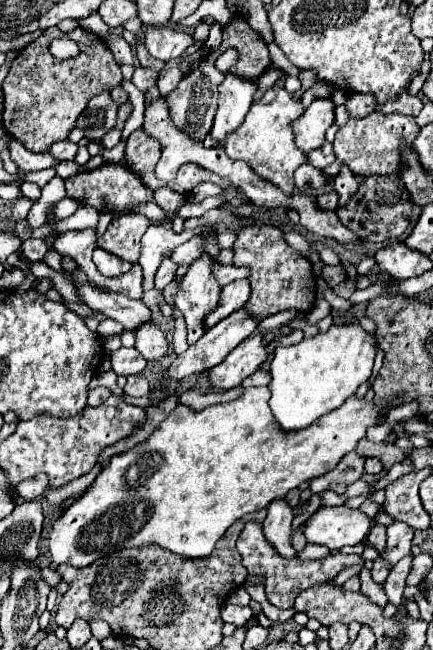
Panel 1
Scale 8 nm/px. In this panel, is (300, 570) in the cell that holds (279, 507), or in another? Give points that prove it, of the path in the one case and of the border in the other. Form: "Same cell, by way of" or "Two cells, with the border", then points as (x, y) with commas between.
Two cells, with the border (262, 524), (266, 541), (272, 545), (279, 556), (286, 559), (297, 557)

